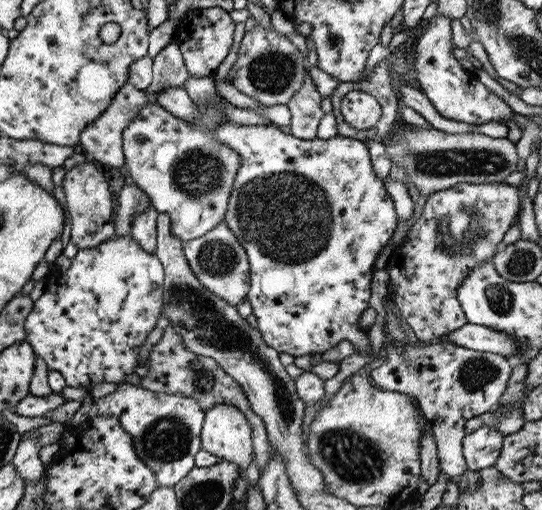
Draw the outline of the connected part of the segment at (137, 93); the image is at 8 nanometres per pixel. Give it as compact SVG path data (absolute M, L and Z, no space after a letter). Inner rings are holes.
M133 84L122 85L122 90L114 96L106 110L98 115L98 118L91 122L81 132L78 147L86 155L93 158L98 165L108 165L111 167L122 167L125 164L123 155L123 130L130 124L130 121L138 114L138 111L148 103L148 98L144 91L137 90Z

